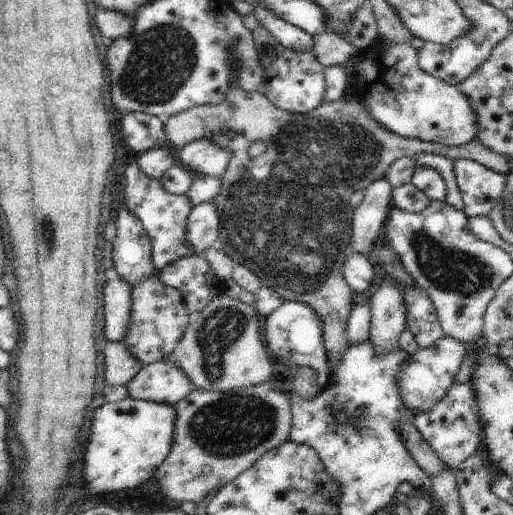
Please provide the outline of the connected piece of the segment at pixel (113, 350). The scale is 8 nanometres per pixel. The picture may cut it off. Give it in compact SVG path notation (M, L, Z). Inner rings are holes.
M107 341L104 350L105 378L109 385L127 386L144 364L123 343Z

